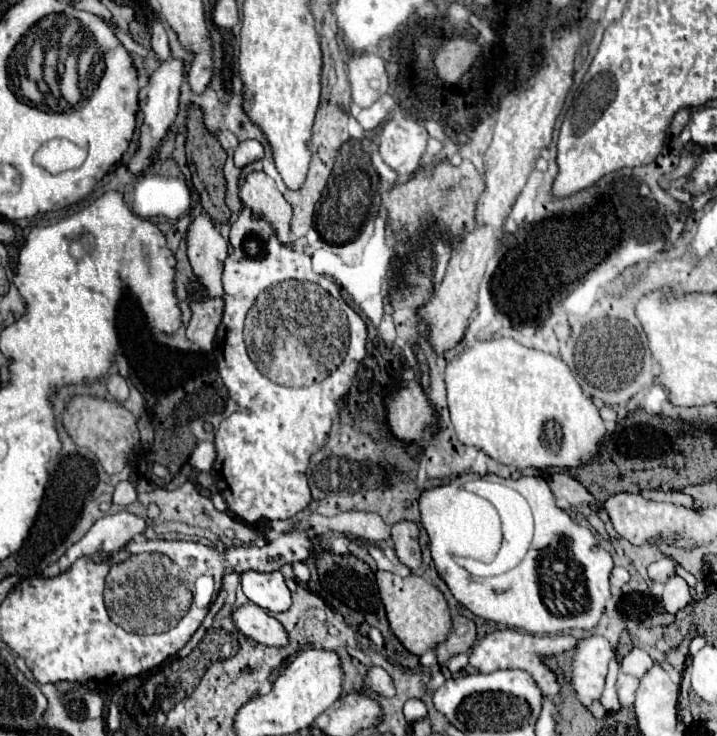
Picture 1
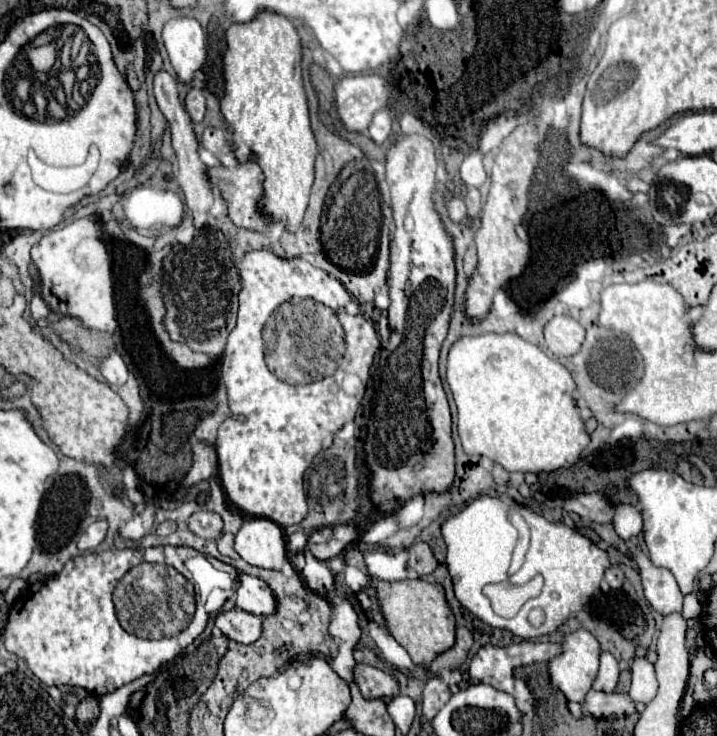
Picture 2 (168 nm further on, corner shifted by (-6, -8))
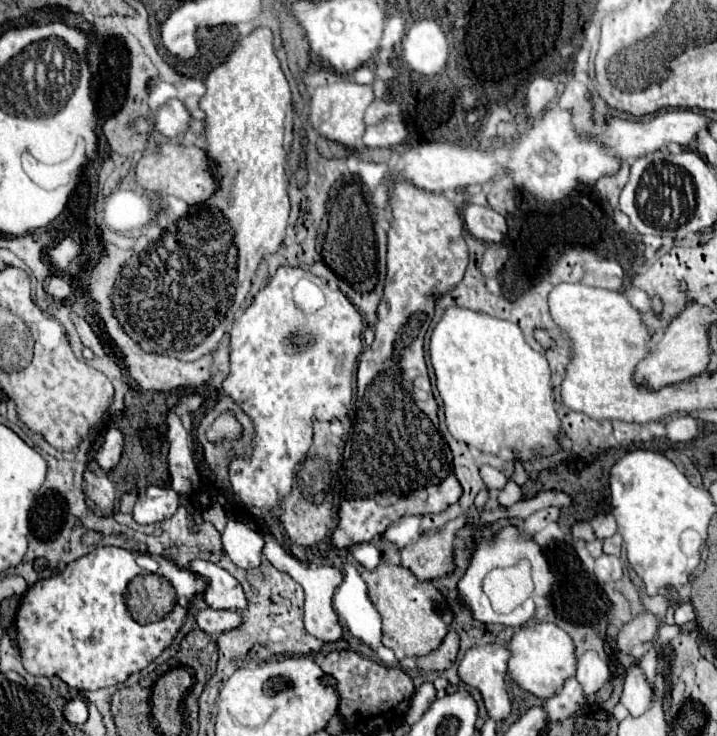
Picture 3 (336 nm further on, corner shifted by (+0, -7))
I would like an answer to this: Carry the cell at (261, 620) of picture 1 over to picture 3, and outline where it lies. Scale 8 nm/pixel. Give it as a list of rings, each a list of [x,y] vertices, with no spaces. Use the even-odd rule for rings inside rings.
[[[203,609],[203,611],[197,611],[195,615],[195,621],[197,625],[205,631],[205,633],[213,633],[213,635],[219,635],[223,631],[229,631],[229,629],[235,629],[239,623],[241,623],[241,615],[237,611],[227,611],[227,609]]]

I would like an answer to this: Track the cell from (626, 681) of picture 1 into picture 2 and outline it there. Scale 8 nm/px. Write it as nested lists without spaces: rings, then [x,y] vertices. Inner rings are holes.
[[[591,690],[585,698],[585,712],[595,718],[607,718],[607,716],[631,716],[635,714],[635,702],[631,702],[629,694],[623,692],[595,692]]]

